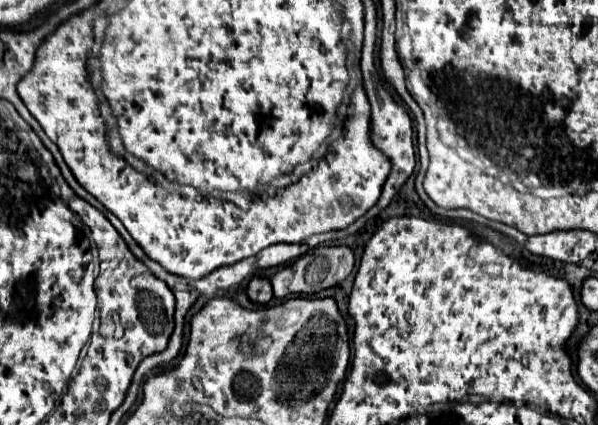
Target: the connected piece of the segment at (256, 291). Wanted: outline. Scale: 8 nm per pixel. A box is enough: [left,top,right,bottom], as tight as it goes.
[247,277,273,305]

